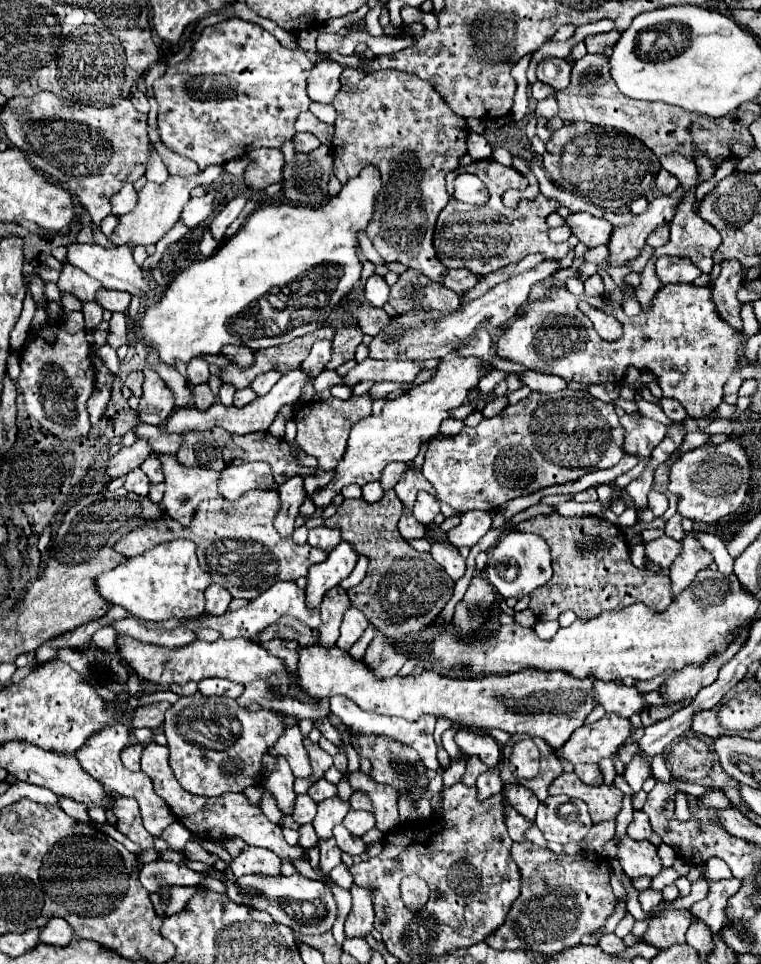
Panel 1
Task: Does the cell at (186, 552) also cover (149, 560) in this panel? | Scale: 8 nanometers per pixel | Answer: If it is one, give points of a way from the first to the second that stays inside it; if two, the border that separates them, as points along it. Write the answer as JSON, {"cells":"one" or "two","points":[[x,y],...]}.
{"cells":"one","points":[[160,556]]}

